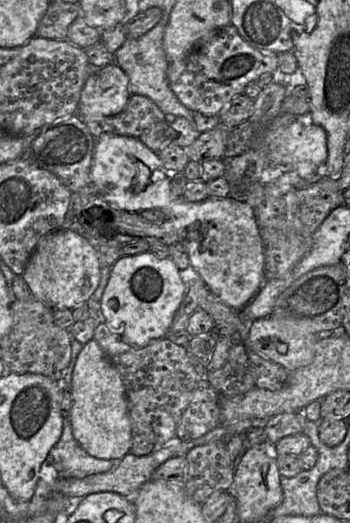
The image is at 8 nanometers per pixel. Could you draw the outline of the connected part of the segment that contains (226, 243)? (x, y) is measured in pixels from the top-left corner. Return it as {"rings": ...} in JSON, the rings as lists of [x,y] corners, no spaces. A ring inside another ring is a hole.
{"rings":[[[102,134],[96,139],[91,181],[101,197],[128,212],[163,210],[167,219],[180,229],[181,242],[188,250],[191,272],[199,274],[221,302],[240,312],[266,281],[264,245],[253,208],[231,197],[204,202],[175,197],[169,174],[158,153],[135,137]]]}

